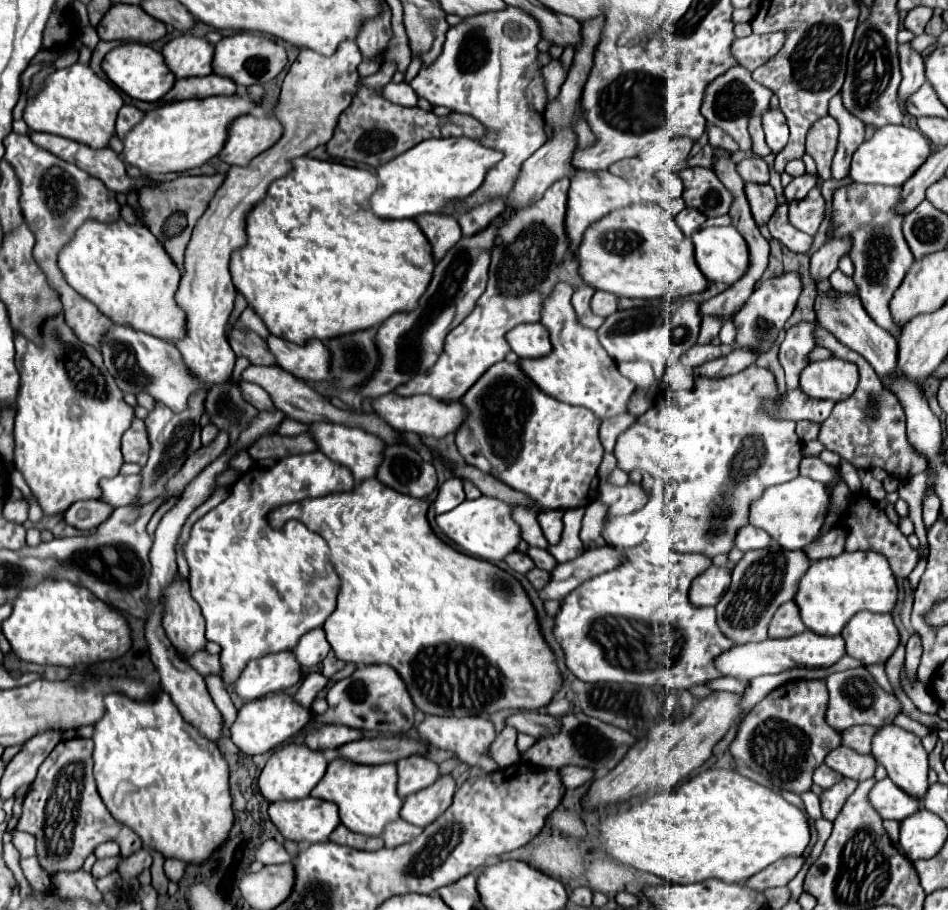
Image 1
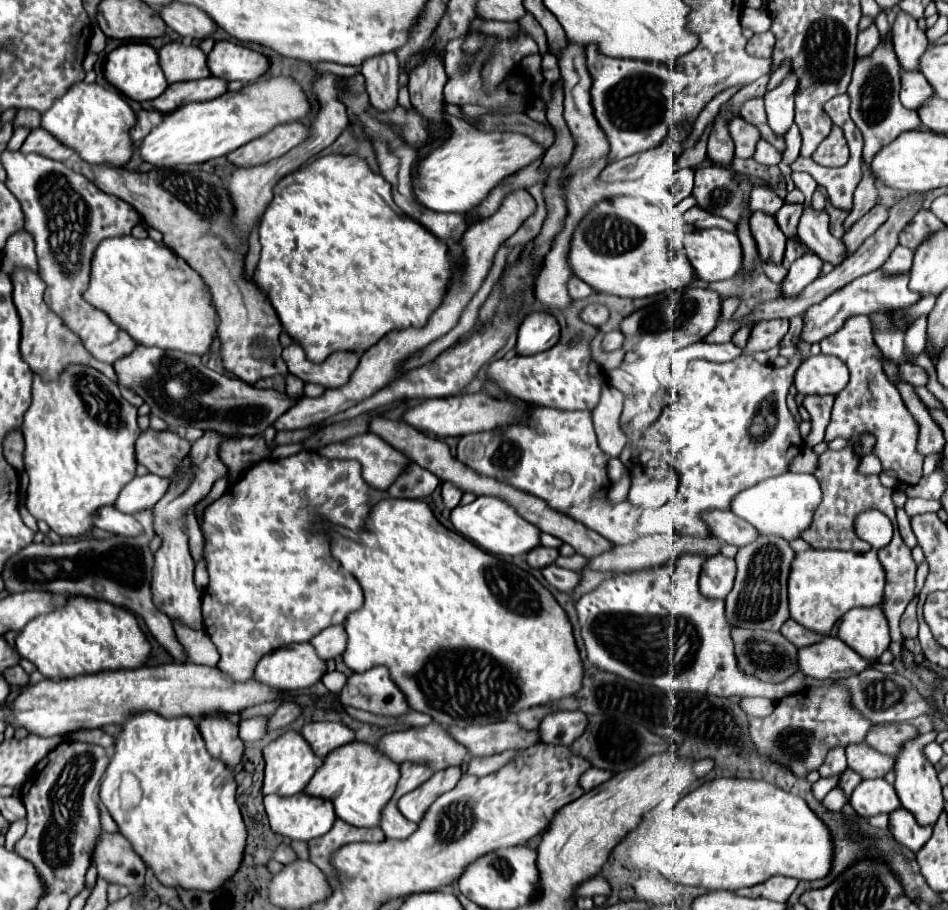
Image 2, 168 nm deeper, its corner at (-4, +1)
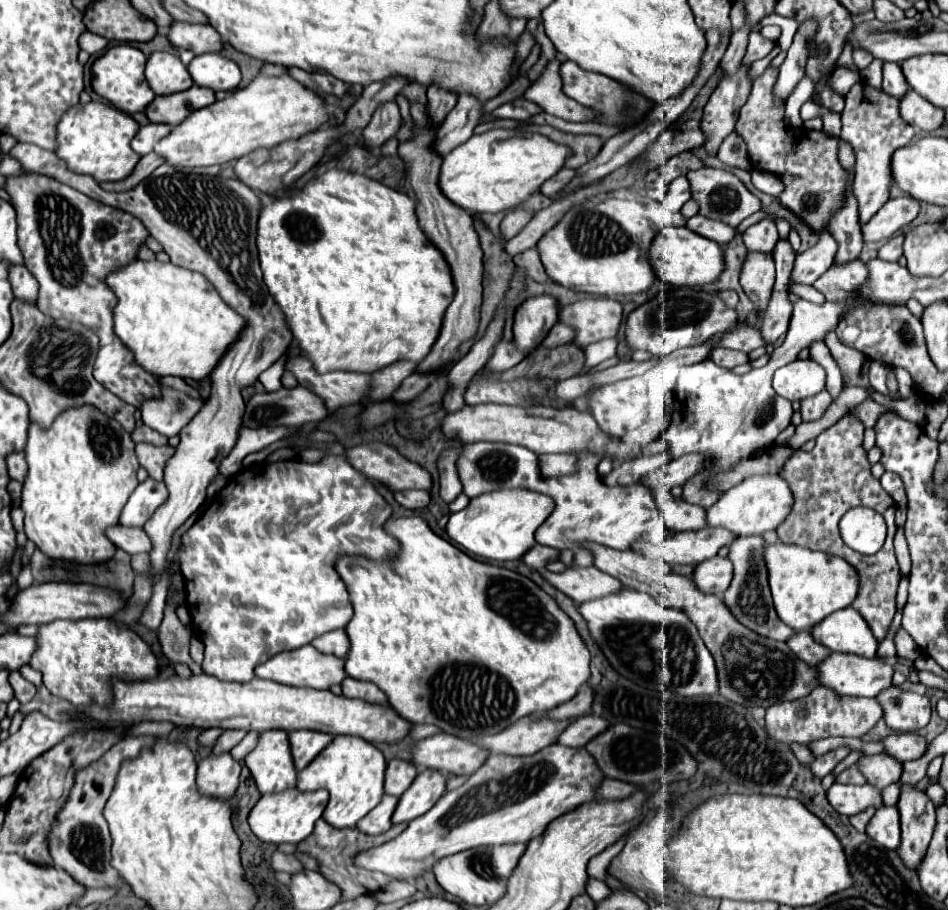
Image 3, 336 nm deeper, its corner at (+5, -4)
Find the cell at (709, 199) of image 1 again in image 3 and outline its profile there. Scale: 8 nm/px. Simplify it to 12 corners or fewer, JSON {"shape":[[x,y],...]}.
{"shape":[[729,171],[687,175],[701,215],[737,227],[761,203]]}

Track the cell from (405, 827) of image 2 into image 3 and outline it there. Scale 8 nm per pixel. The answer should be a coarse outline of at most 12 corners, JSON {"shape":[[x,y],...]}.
{"shape":[[383,795],[379,805],[357,823],[367,835],[381,835],[391,827],[397,797]]}

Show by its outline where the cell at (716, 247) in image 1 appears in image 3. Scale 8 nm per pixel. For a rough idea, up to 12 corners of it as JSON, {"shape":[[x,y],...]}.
{"shape":[[665,227],[649,249],[657,277],[693,287],[723,271],[723,247]]}

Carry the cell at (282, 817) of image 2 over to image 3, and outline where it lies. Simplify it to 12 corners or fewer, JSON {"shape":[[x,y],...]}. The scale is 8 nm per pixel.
{"shape":[[329,793],[263,795],[249,813],[265,843],[299,843],[323,815]]}

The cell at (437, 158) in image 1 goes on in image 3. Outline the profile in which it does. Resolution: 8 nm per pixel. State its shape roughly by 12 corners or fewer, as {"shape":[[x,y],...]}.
{"shape":[[491,129],[445,155],[439,185],[471,213],[525,203],[573,151]]}

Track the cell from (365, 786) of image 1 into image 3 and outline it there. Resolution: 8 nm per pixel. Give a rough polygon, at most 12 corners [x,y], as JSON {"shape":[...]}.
{"shape":[[335,737],[297,773],[329,791],[323,819],[355,827],[383,797],[385,757]]}

